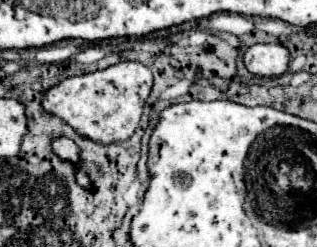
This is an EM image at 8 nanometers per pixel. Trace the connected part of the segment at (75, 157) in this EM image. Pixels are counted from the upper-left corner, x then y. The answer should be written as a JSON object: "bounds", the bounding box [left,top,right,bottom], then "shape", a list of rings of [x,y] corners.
{"bounds":[52,136,82,166],"shape":[[[56,136],[56,138],[52,138],[52,150],[54,150],[54,154],[58,158],[62,158],[62,162],[70,162],[74,166],[80,166],[82,164],[80,148],[68,136]]]}

